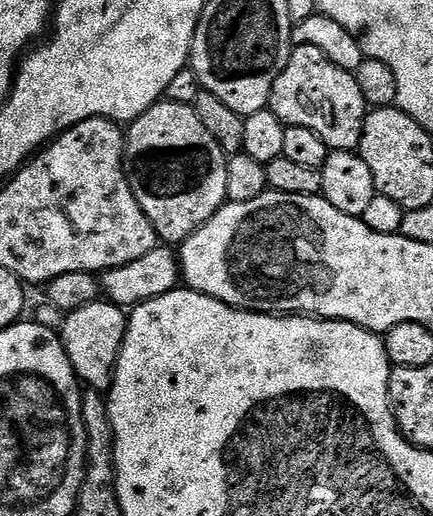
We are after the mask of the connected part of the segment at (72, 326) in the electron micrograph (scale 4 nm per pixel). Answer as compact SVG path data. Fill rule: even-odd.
M104 298L79 306L62 319L59 329L61 345L67 350L67 358L75 370L78 381L86 389L108 389L109 381L113 379L113 365L117 363L117 355L125 337L126 323L126 309L118 304L110 304Z

